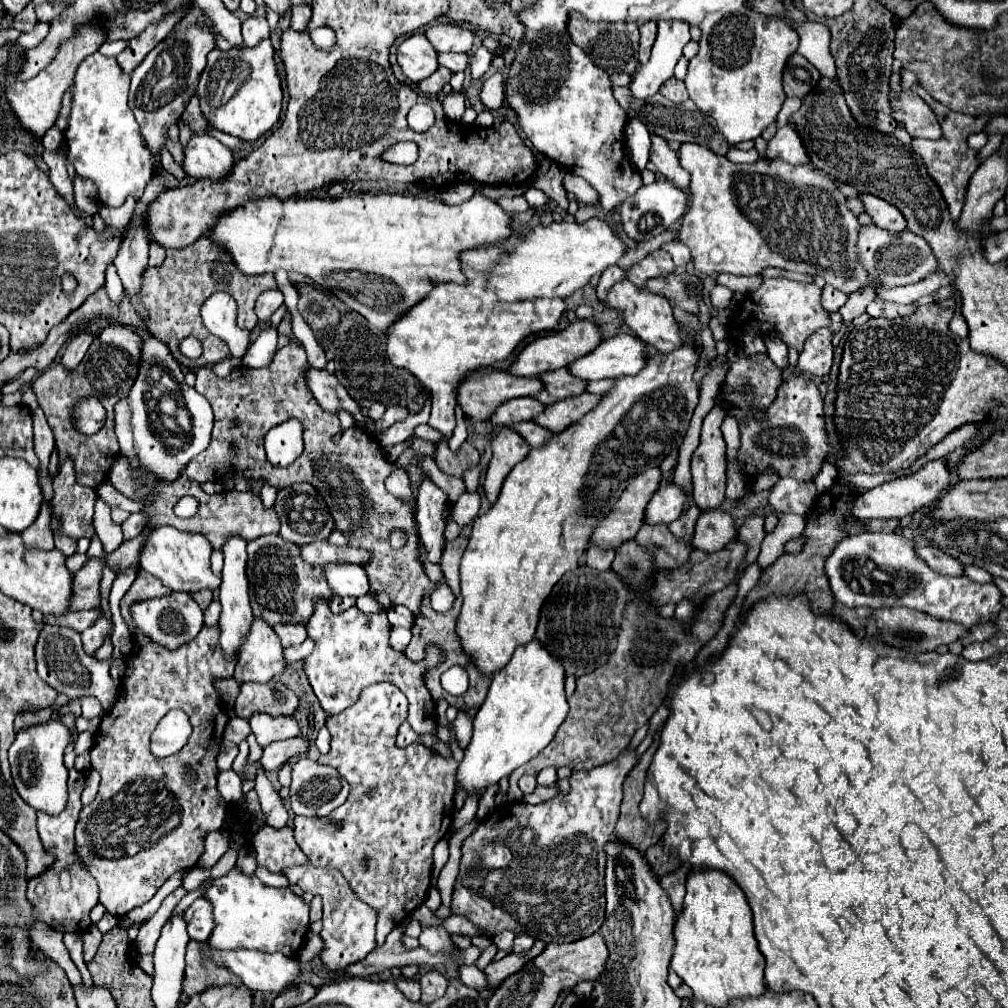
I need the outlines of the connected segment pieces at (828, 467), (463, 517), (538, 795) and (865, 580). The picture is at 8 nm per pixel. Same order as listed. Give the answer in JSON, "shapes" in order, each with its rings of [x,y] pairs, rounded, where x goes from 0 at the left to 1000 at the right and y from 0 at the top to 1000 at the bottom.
{"shapes":[[[[817,459],[817,465],[812,469],[812,473],[808,475],[810,481],[810,491],[813,493],[815,489],[819,489],[819,485],[823,485],[823,481],[827,479],[827,475],[831,473],[831,467],[825,459]]],[[[460,489],[456,495],[450,499],[446,507],[446,515],[452,517],[456,523],[468,519],[468,515],[474,511],[476,505],[476,491],[474,489]]],[[[554,777],[546,779],[546,781],[532,781],[532,785],[528,789],[524,789],[524,791],[520,791],[520,795],[522,797],[538,797],[538,795],[550,791],[552,787],[554,787]]],[[[857,529],[837,533],[819,555],[819,570],[827,594],[839,602],[901,602],[921,608],[933,616],[946,616],[956,622],[980,618],[994,604],[994,588],[986,578],[968,578],[960,572],[937,572],[927,568],[909,553],[907,537],[891,529]]]]}

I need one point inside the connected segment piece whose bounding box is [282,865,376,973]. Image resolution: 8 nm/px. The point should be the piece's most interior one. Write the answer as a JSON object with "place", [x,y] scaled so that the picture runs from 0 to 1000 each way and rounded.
{"place":[345,926]}

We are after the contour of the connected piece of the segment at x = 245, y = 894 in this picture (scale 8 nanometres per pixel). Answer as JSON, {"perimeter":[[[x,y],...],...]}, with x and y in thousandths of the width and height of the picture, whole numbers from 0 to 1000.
{"perimeter":[[[232,858],[224,868],[210,872],[210,878],[200,882],[202,892],[208,892],[212,902],[212,924],[206,936],[214,941],[256,941],[264,945],[282,945],[292,949],[300,941],[306,924],[306,904],[308,900],[288,882],[274,882],[262,878],[254,868],[246,870],[236,858]]]}

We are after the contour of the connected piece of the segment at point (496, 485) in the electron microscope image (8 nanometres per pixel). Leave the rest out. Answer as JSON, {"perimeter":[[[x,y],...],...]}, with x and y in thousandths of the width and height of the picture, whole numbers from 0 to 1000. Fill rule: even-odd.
{"perimeter":[[[506,426],[494,428],[492,436],[488,438],[490,451],[488,451],[488,457],[484,461],[482,477],[480,477],[480,489],[482,489],[482,495],[486,499],[492,497],[500,475],[504,473],[508,463],[524,451],[524,447],[526,445],[524,445],[522,438],[514,430],[506,428]]]}

